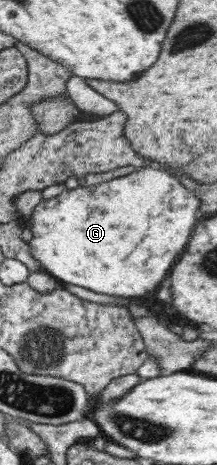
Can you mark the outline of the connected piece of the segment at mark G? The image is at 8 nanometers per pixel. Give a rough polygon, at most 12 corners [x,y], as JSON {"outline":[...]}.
{"outline":[[147,166],[42,199],[29,243],[62,284],[139,301],[201,199]]}

